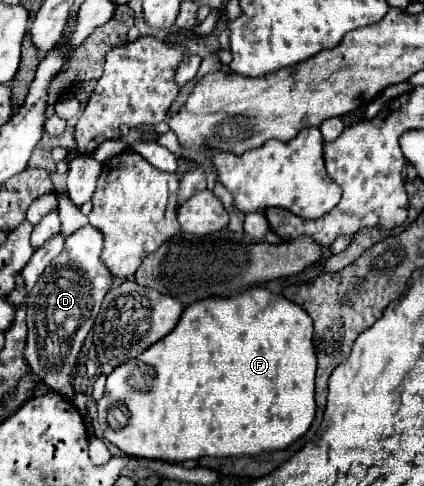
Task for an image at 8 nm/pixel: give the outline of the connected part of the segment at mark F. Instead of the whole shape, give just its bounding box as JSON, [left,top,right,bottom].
[98,288,316,462]

